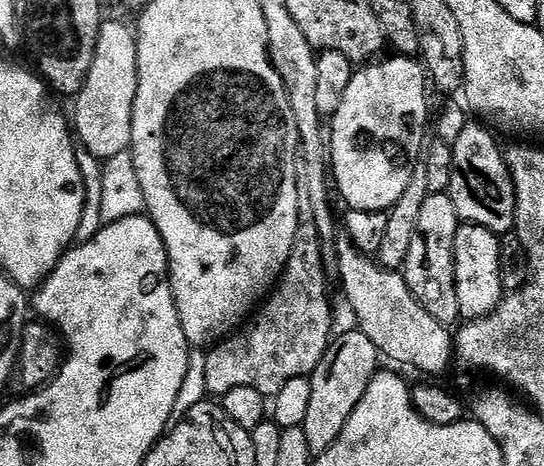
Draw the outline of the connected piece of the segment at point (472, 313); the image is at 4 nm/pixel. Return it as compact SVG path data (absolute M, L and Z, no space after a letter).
M461 223L455 233L453 264L455 265L455 293L459 297L461 319L472 321L487 317L502 301L503 272L501 270L502 240L474 223Z

